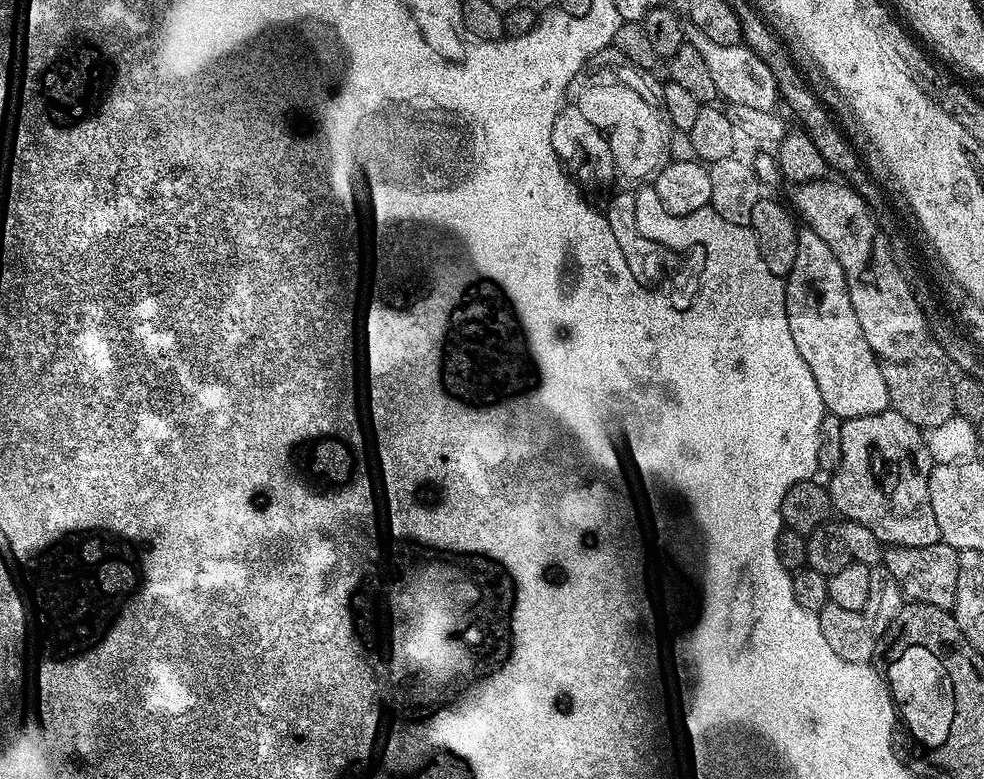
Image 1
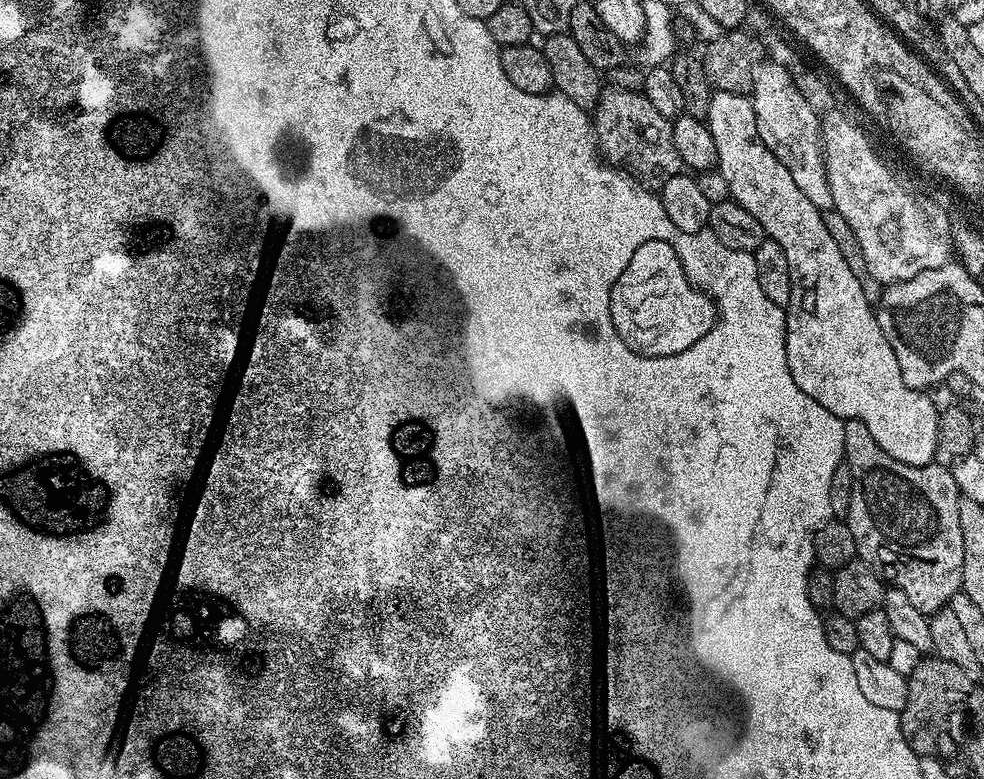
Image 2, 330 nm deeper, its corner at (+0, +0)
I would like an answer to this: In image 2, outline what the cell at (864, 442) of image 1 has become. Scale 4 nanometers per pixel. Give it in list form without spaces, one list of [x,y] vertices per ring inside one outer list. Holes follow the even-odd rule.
[[[845,420],[843,425],[844,460],[852,469],[854,478],[846,523],[850,534],[854,534],[857,557],[874,569],[881,580],[902,590],[920,612],[931,614],[939,608],[949,607],[964,582],[962,526],[958,522],[958,506],[962,497],[956,479],[952,477],[951,467],[935,462],[926,466],[898,462],[898,458],[886,454],[886,450],[874,442],[870,430],[860,420]]]

